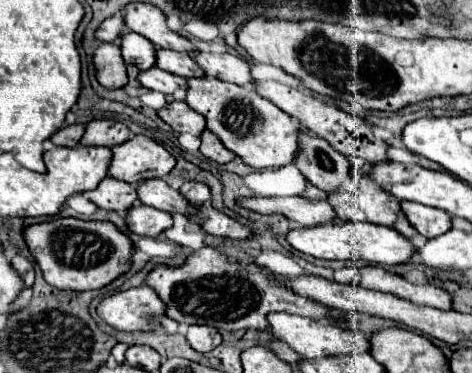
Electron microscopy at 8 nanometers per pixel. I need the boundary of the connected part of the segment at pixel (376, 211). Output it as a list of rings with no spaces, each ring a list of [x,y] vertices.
[[[361,178],[361,180],[355,180],[355,182],[359,186],[359,198],[357,198],[359,208],[365,212],[367,222],[389,226],[405,238],[413,238],[417,234],[417,230],[405,220],[397,198],[393,198],[391,194],[381,190],[369,178]]]

